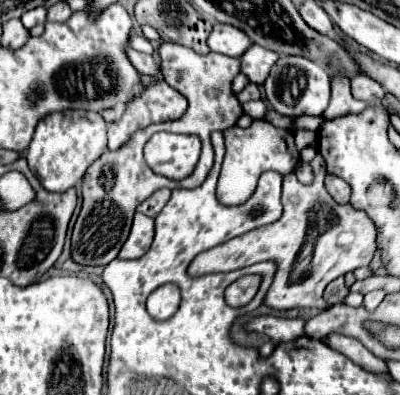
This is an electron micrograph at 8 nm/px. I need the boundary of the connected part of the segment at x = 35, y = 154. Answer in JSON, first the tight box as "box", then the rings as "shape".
{"box":[25,111,107,193],"shape":[[[59,111],[39,121],[25,159],[29,163],[29,169],[33,169],[33,173],[47,191],[63,193],[75,187],[75,183],[81,181],[89,165],[93,165],[105,151],[107,151],[107,123],[99,113]]]}

